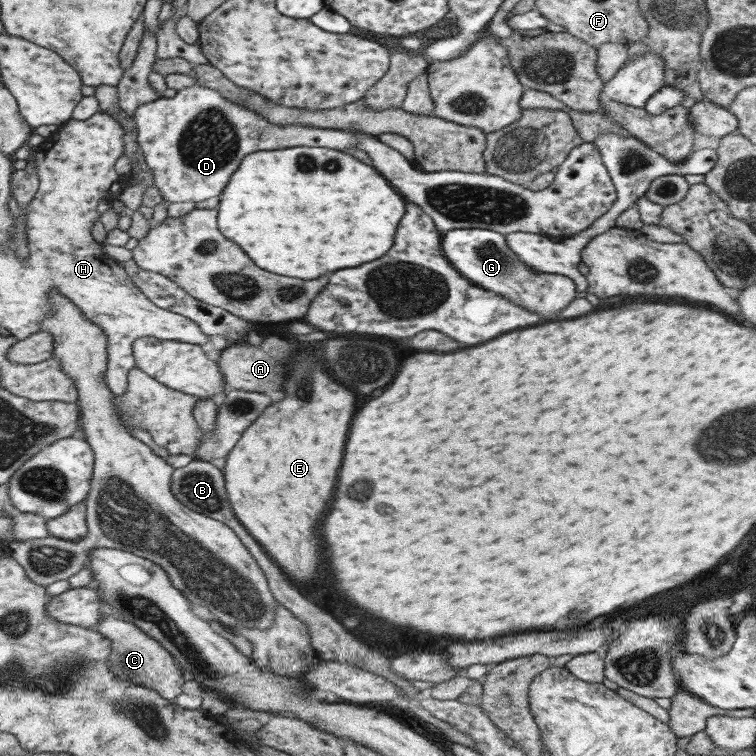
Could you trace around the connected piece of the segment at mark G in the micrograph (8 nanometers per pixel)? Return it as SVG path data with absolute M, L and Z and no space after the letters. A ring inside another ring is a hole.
M459 228L441 233L440 245L445 259L467 281L497 295L503 295L511 303L539 310L541 314L557 314L575 298L573 281L566 276L549 272L533 272L509 250L505 235L481 228Z

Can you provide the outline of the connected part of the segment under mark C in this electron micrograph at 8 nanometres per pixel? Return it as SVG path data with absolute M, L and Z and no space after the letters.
M101 614L94 629L111 641L111 652L107 658L107 667L115 679L137 683L155 691L160 697L172 702L184 684L184 678L170 652L167 652L153 637L147 636L141 629L127 621L120 621L109 614Z

